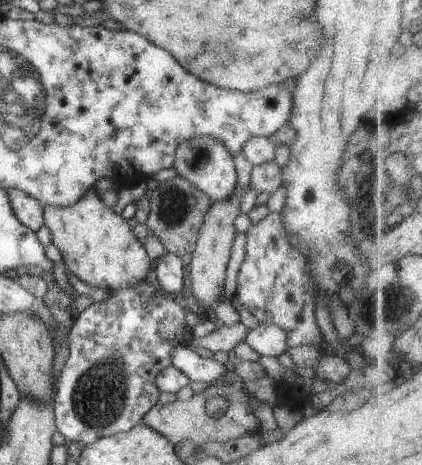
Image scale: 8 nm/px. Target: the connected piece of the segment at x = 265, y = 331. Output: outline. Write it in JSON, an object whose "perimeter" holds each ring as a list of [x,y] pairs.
{"perimeter":[[[261,324],[244,340],[261,356],[281,356],[288,351],[288,334],[276,324]]]}

